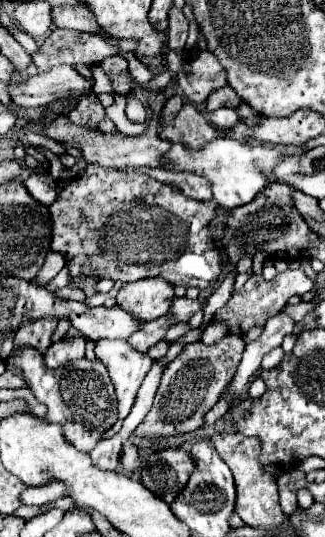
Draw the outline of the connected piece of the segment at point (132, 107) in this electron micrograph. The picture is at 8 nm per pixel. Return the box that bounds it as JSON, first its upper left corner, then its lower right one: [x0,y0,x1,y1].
[125,98,147,122]

